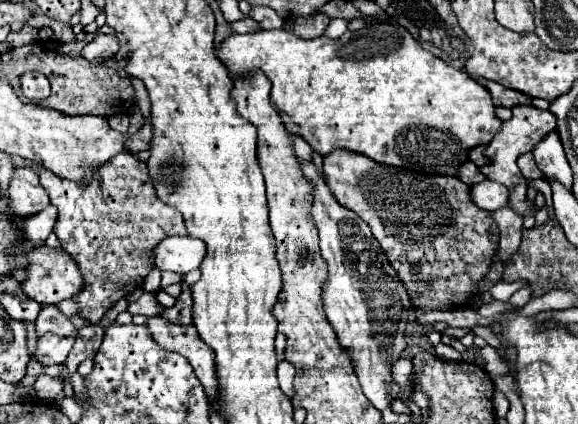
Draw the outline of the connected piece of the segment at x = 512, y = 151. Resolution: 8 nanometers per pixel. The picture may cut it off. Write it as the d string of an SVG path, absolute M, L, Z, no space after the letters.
M516 106L512 108L512 118L506 120L502 124L502 130L492 138L492 142L486 146L486 156L490 158L488 166L482 166L480 170L486 174L486 178L496 180L500 184L504 184L510 190L510 202L508 206L512 206L518 214L528 214L528 210L532 208L530 202L526 202L526 178L520 174L520 168L516 164L516 158L520 154L532 152L534 146L544 138L544 134L548 134L550 130L554 130L556 126L556 116L550 110L538 110L534 106Z

